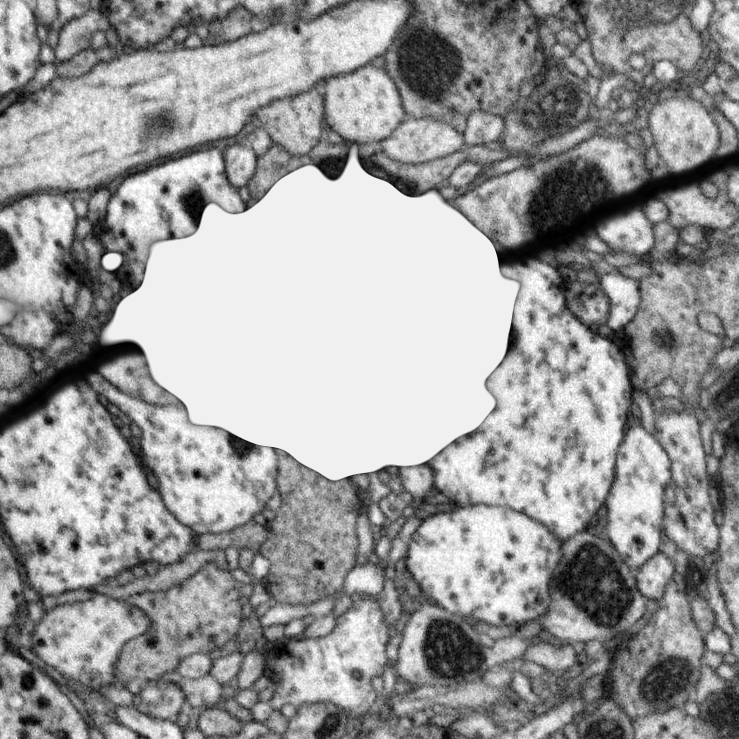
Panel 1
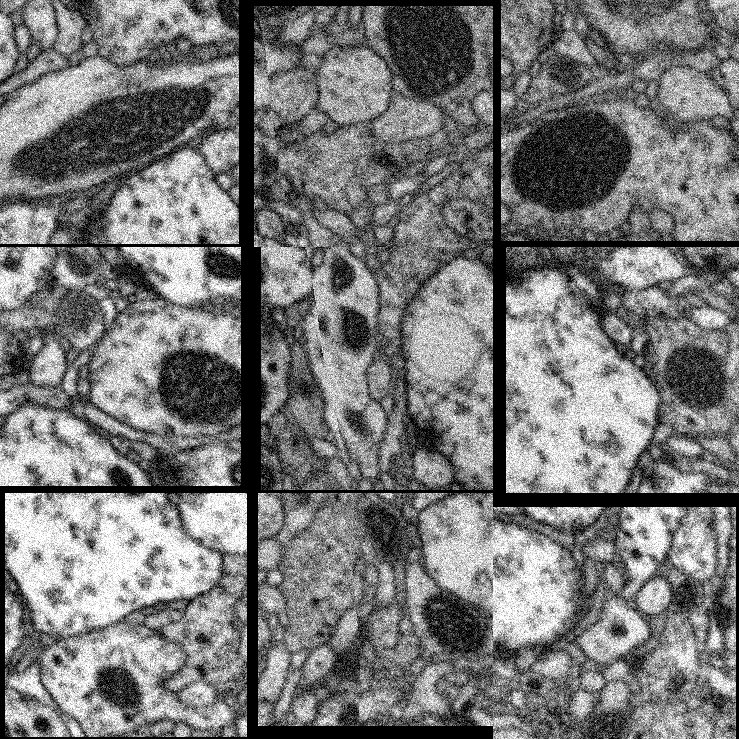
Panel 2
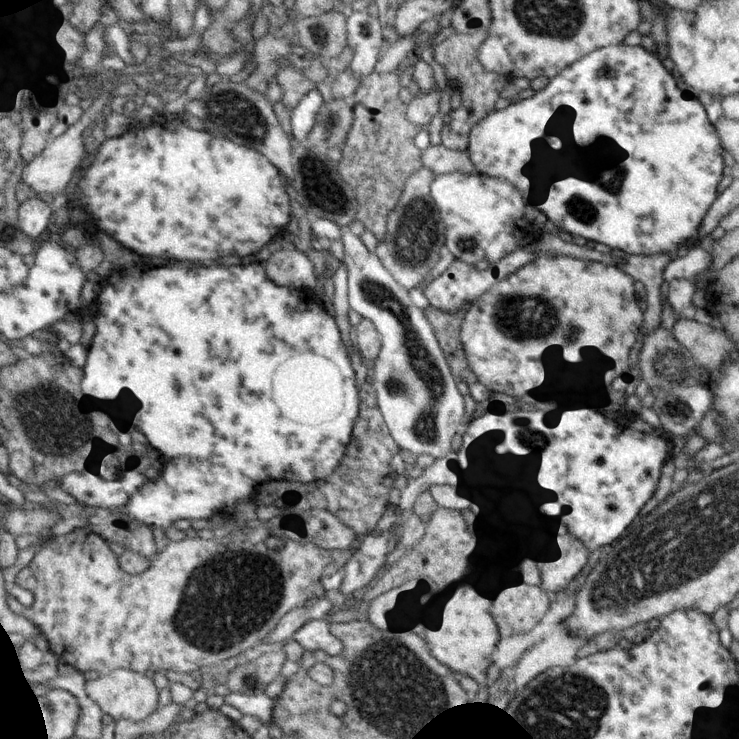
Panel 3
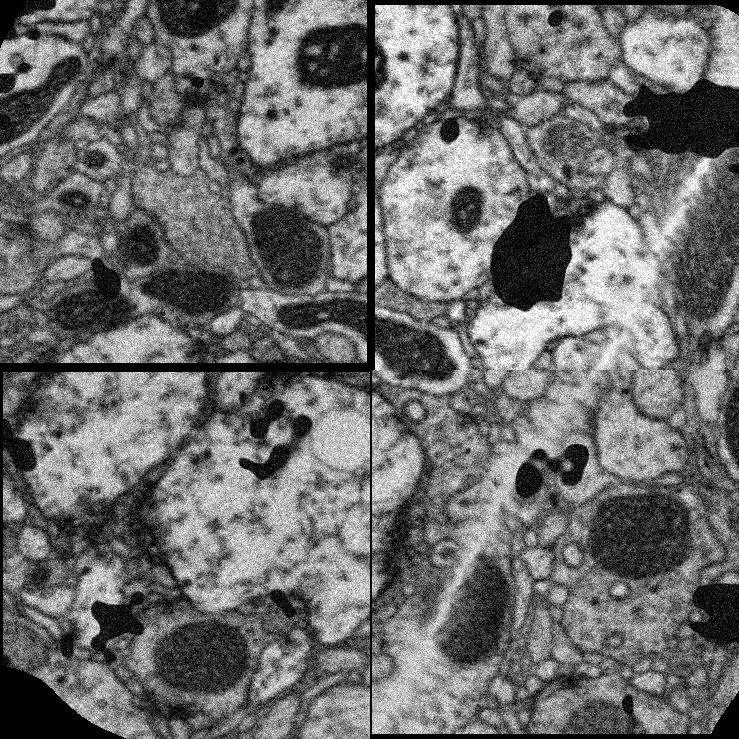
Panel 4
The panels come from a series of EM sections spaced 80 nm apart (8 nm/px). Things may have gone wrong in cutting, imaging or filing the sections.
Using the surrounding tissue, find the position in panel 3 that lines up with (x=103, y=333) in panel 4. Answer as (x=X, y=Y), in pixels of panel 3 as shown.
(x=236, y=144)

